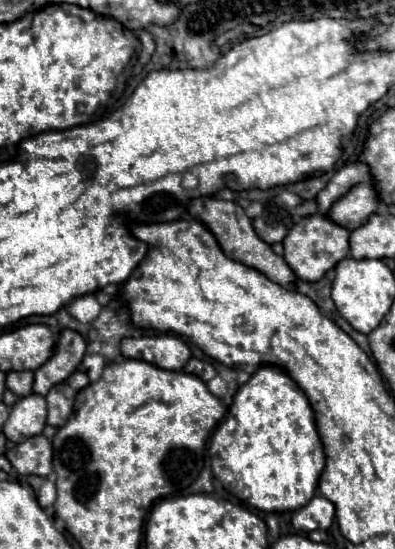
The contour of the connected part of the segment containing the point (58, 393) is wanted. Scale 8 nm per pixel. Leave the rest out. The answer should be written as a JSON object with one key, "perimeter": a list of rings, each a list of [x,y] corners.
{"perimeter":[[[66,379],[64,383],[52,387],[52,391],[46,395],[48,401],[48,425],[52,427],[62,427],[72,413],[74,397],[76,393],[86,385],[88,381],[70,381]]]}

